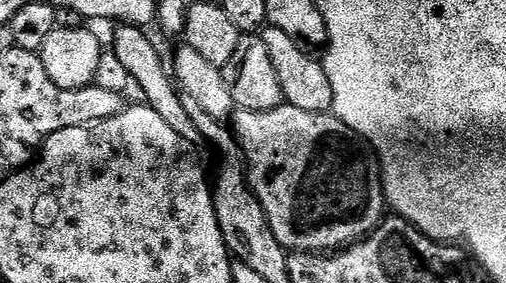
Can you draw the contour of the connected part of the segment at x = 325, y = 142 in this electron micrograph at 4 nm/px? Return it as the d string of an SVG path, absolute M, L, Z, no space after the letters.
M286 102L273 110L245 110L241 108L233 116L233 135L242 155L245 157L245 171L251 190L265 210L267 221L273 230L273 238L277 238L277 242L282 248L295 254L331 254L363 239L364 236L375 231L380 222L384 220L385 197L383 195L383 177L379 170L378 159L374 151L365 143L363 137L358 132L354 132L345 122L341 122L339 117L331 112L297 110L297 106Z

